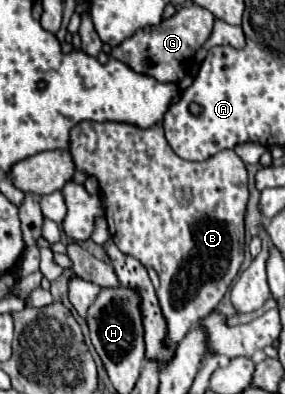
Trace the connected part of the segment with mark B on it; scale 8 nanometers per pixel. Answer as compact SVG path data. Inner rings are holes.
M83 121L73 127L69 149L75 167L99 181L105 219L115 245L125 255L131 255L141 263L151 263L157 271L161 279L157 297L169 323L169 343L177 345L189 329L217 307L225 289L229 289L241 269L245 253L245 209L249 199L245 163L235 151L219 151L201 163L181 159L169 147L161 121L149 129L119 121Z

